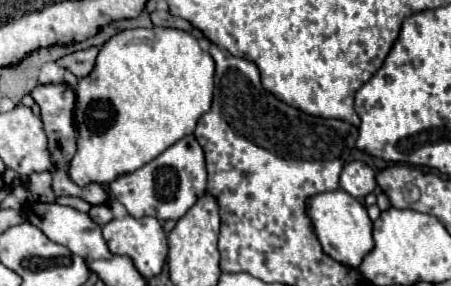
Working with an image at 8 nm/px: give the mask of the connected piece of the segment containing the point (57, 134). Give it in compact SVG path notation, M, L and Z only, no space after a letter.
M39 85L31 91L31 97L41 107L41 121L49 139L49 149L61 169L67 167L75 153L75 129L73 129L73 105L75 91L65 85Z

